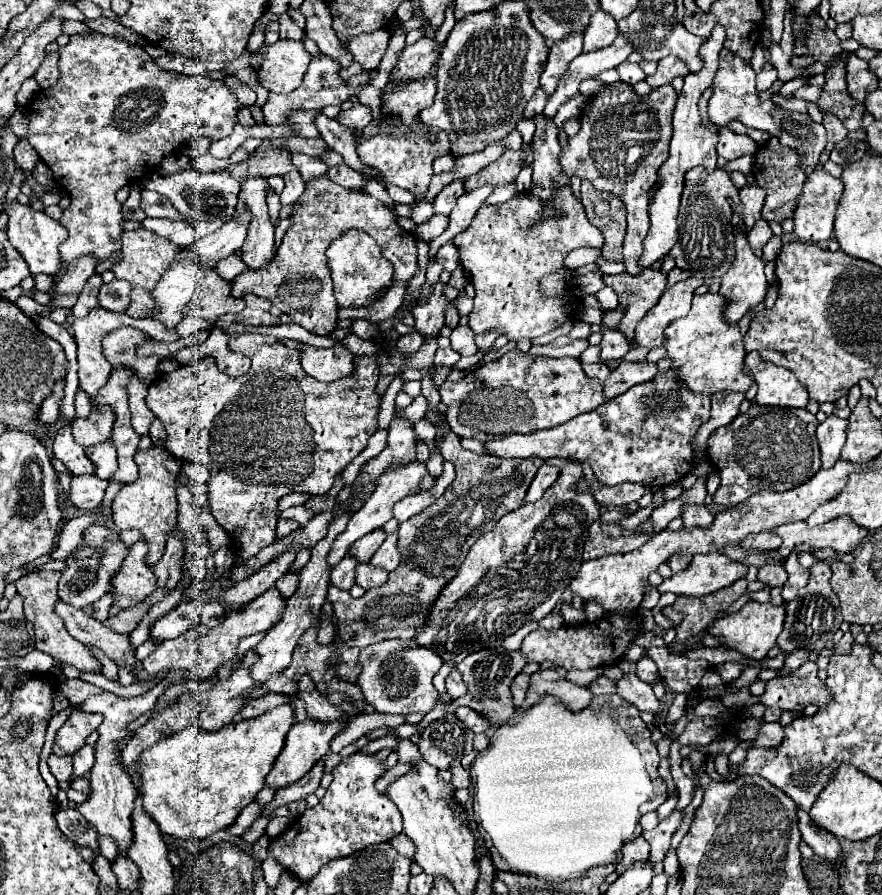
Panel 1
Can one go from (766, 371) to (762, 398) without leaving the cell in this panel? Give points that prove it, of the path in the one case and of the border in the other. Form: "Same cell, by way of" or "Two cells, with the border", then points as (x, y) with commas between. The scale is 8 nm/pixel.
Same cell, by way of (771, 385)

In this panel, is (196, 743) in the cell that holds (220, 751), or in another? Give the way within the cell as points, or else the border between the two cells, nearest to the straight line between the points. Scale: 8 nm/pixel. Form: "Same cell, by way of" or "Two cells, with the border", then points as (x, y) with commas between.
Same cell, by way of (209, 743)

